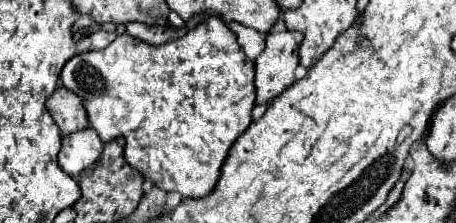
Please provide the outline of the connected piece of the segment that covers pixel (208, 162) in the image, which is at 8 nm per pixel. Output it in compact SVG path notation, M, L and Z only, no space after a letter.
M209 17L207 23L201 23L199 27L195 27L193 31L189 31L187 35L183 35L183 37L179 37L175 41L169 41L165 45L159 45L159 47L147 45L147 43L143 43L139 39L133 39L127 33L117 35L117 39L111 45L107 45L105 49L101 49L101 51L89 51L89 53L75 55L71 61L67 61L67 65L61 71L61 83L67 89L75 91L83 99L89 125L99 133L99 137L101 137L103 143L107 143L107 141L111 141L111 139L115 139L119 135L125 137L125 141L127 141L127 145L125 145L125 159L127 159L127 163L133 169L137 169L145 179L153 181L155 187L159 187L163 191L177 191L177 193L181 193L181 197L191 197L191 199L199 199L199 197L205 197L205 195L211 193L211 189L219 181L219 173L221 173L223 161L227 159L227 153L229 153L231 145L251 125L251 121L253 121L251 119L251 109L255 107L253 77L255 77L253 61L247 59L247 55L243 53L241 45L237 43L235 33L229 31L229 27L219 17Z

